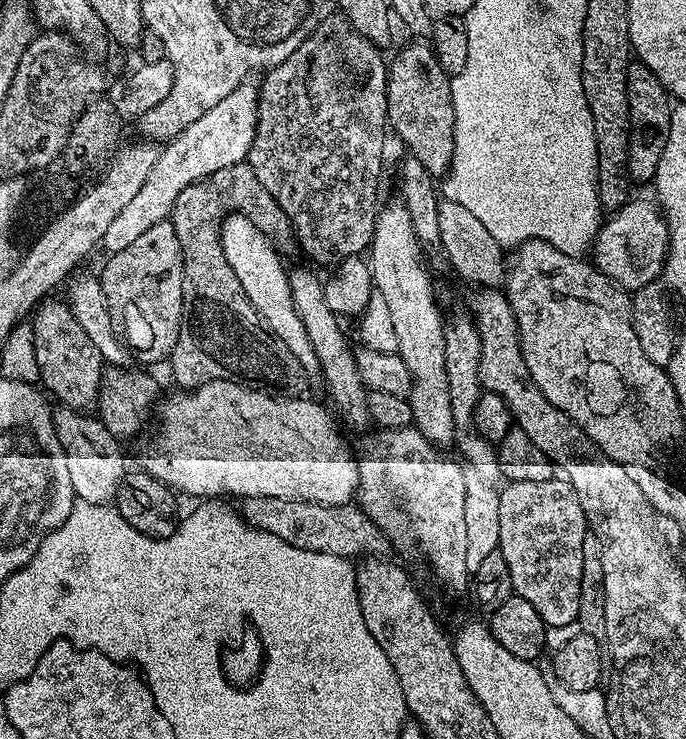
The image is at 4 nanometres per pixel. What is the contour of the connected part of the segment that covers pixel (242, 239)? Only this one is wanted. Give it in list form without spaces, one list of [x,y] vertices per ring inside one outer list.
[[[239,214],[224,216],[218,228],[218,243],[221,254],[233,271],[236,288],[248,299],[248,304],[264,319],[264,324],[301,360],[310,366],[316,364],[316,355],[312,349],[306,330],[300,321],[300,315],[292,305],[289,273],[280,269],[280,260],[268,240],[247,220]]]

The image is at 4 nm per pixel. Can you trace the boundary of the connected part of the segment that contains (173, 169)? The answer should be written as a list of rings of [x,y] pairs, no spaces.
[[[240,85],[231,91],[211,110],[206,110],[197,121],[186,126],[182,134],[169,141],[157,153],[150,172],[143,179],[138,193],[126,202],[125,207],[108,225],[102,241],[107,253],[130,246],[145,230],[163,223],[170,214],[170,206],[186,186],[190,186],[218,170],[235,167],[247,159],[249,146],[256,132],[256,94]]]

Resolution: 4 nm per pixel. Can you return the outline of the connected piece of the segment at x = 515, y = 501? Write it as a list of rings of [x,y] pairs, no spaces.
[[[553,478],[546,482],[508,482],[503,485],[504,489],[499,489],[496,497],[496,505],[498,506],[498,550],[502,554],[502,558],[506,558],[506,570],[508,571],[508,584],[511,591],[517,596],[526,598],[526,602],[530,602],[530,606],[534,606],[534,610],[538,610],[538,618],[542,618],[542,622],[546,626],[568,626],[579,617],[580,597],[582,588],[579,588],[580,575],[584,572],[584,536],[586,540],[586,521],[584,519],[584,511],[580,505],[580,499],[576,497],[576,491],[569,486],[567,479]]]

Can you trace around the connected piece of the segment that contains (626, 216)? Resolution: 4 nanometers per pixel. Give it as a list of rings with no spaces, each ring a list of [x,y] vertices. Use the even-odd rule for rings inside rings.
[[[625,199],[609,215],[612,217],[595,229],[596,241],[590,244],[590,260],[594,267],[628,290],[653,283],[661,275],[663,260],[668,252],[668,225],[664,222],[661,209],[649,200]]]

